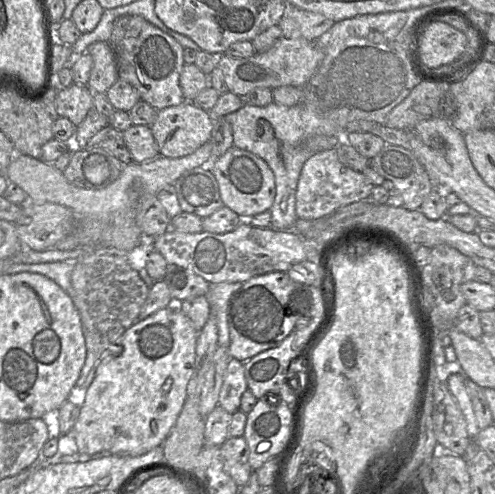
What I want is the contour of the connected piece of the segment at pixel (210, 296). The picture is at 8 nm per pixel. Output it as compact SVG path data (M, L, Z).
M242 283L210 284L206 299L210 306L210 316L215 317L218 327L218 346L228 347L230 332L227 319L228 302L233 293L239 290Z

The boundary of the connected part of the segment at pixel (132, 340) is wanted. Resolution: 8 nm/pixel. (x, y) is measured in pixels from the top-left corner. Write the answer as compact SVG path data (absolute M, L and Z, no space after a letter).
M177 307L161 309L151 316L135 322L130 328L128 328L118 340L118 345L122 347L121 354L118 356L107 355L102 357L102 359L95 364L96 371L93 381L85 391L84 401L80 406L79 417L73 427L78 452L90 456L99 454L100 457L140 456L155 447L162 446L166 437L172 430L172 427L174 427L186 400L187 385L194 375L197 338L198 332L194 328L192 321Z

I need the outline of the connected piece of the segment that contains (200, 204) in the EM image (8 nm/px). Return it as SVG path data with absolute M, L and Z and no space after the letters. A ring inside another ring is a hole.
M209 166L184 172L173 186L182 212L206 218L224 206L218 183Z

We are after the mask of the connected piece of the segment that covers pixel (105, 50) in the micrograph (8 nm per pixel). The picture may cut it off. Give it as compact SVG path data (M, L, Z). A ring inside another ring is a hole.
M107 41L92 43L86 52L93 59L88 86L92 92L106 93L118 79L116 55Z

